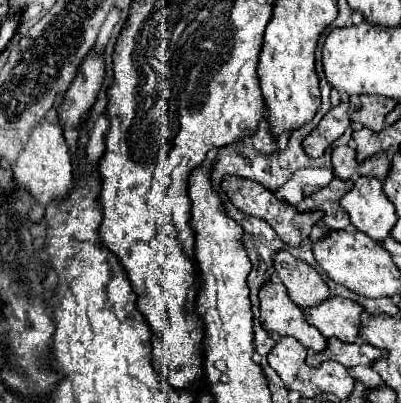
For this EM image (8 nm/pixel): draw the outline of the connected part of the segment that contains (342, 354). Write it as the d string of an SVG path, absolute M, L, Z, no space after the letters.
M329 338L327 348L323 352L317 352L317 354L311 352L311 356L307 358L307 364L319 366L321 362L335 360L335 362L343 364L345 368L353 368L353 366L359 366L359 364L369 366L375 360L379 360L383 354L385 354L385 350L379 350L379 348L375 348L371 344L365 344L365 342L347 344L347 342Z

